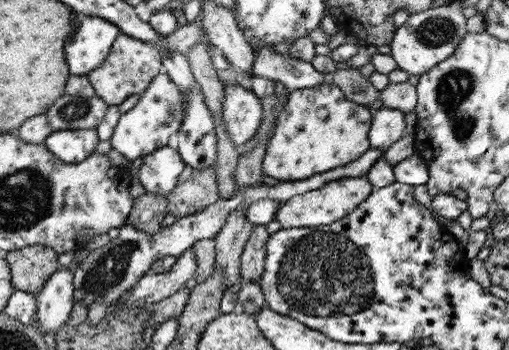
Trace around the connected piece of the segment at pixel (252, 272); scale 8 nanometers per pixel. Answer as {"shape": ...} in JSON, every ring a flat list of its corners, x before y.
{"shape":[[255,225,239,260,239,273,245,281,260,281,265,269,269,232,265,225]]}

